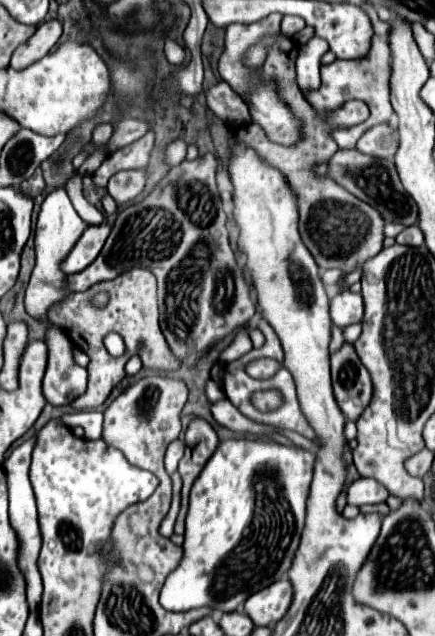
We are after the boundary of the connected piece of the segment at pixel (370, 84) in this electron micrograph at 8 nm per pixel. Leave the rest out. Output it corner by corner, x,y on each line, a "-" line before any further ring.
374,35
372,49
370,49
366,59
356,59
356,61
340,61
340,59
336,59
330,65
322,65
320,77
322,77
320,79
322,81
320,87
310,91
310,93
306,93
306,97
304,97
312,105
312,109
316,109
320,119
324,119
324,115
330,115
332,111
340,109
350,99
360,99
360,101
364,101
370,107
370,117
364,123
352,125
352,127
340,127
340,129
336,127
336,129
330,131
332,139
338,143
340,149
352,149
366,129
370,129
372,125
378,125
378,123
388,123
392,119
394,109
390,105
390,91
388,91
390,49
388,49
386,39

